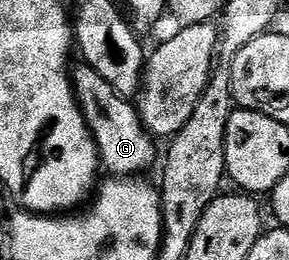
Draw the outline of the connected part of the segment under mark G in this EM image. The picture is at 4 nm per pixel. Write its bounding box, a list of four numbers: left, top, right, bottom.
[71,64,159,176]

